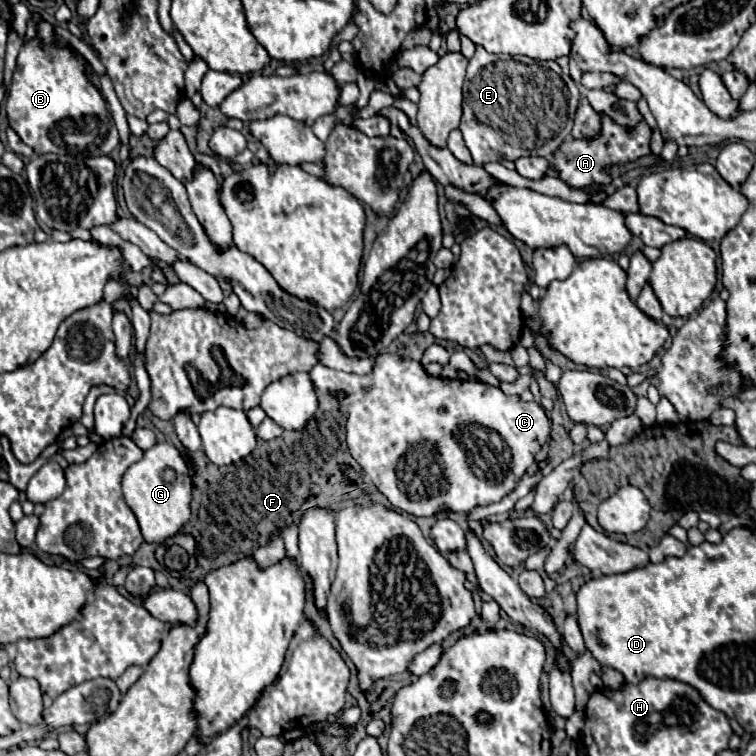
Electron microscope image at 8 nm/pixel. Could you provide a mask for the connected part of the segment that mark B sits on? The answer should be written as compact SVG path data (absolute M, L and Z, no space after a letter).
M37 40L23 44L17 56L13 82L7 90L5 110L9 116L9 126L27 146L33 148L35 154L67 152L67 144L59 138L59 126L65 122L65 118L75 120L77 132L91 134L91 144L87 144L89 156L107 156L119 146L119 132L107 110L107 102L89 82L85 66L87 62L75 56L63 40L51 46L41 46Z

